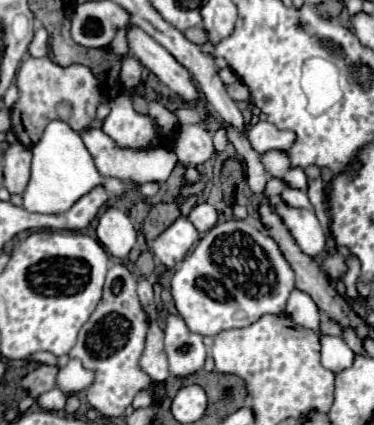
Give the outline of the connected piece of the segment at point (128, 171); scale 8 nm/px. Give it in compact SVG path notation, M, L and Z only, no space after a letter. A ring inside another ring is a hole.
M87 128L81 132L83 142L87 146L87 150L91 152L97 170L103 176L113 176L113 178L121 178L121 180L133 180L137 184L143 182L157 182L163 184L167 182L169 174L173 172L177 158L171 150L167 148L155 148L155 150L125 150L125 148L117 148L115 142L99 128Z

